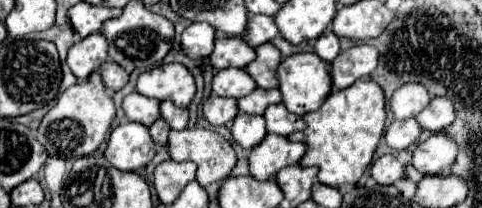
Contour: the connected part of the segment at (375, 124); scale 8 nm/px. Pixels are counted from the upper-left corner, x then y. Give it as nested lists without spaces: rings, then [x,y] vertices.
[[[361,79],[355,85],[331,93],[325,103],[313,111],[303,115],[307,123],[303,131],[303,143],[307,151],[299,165],[303,167],[319,167],[319,183],[329,187],[339,187],[345,183],[355,185],[365,169],[371,165],[373,151],[383,135],[385,125],[385,97],[383,89],[371,79]]]

